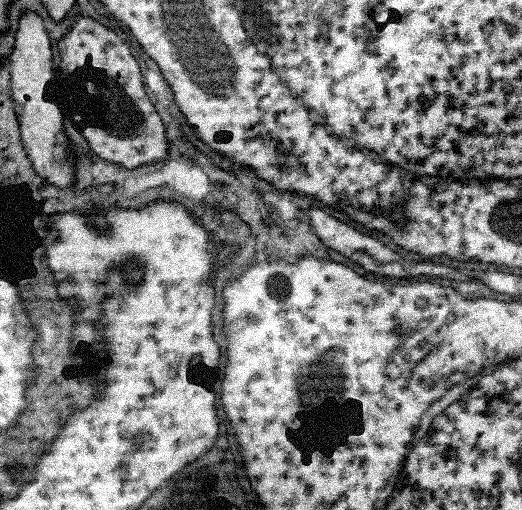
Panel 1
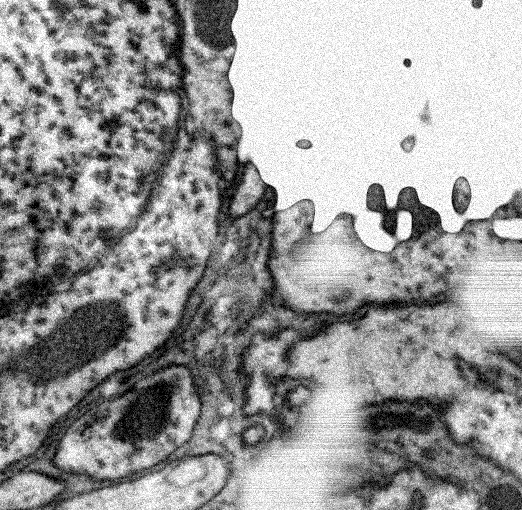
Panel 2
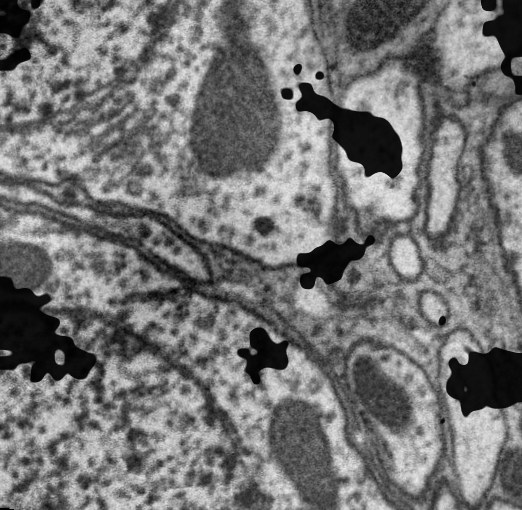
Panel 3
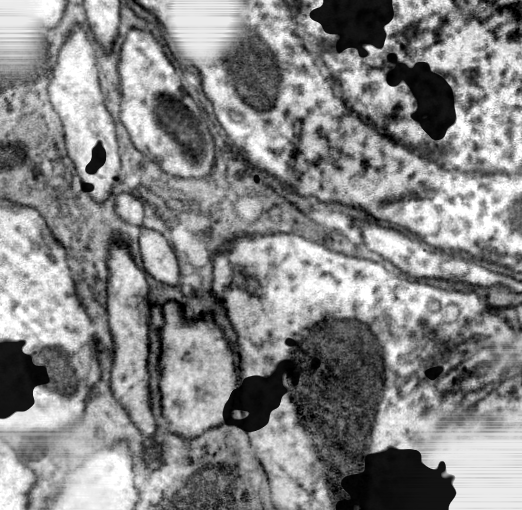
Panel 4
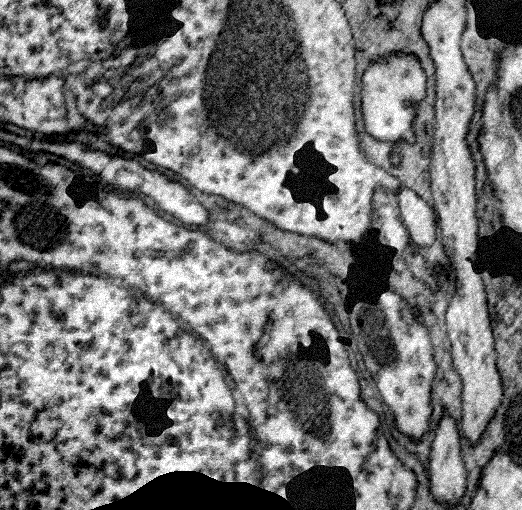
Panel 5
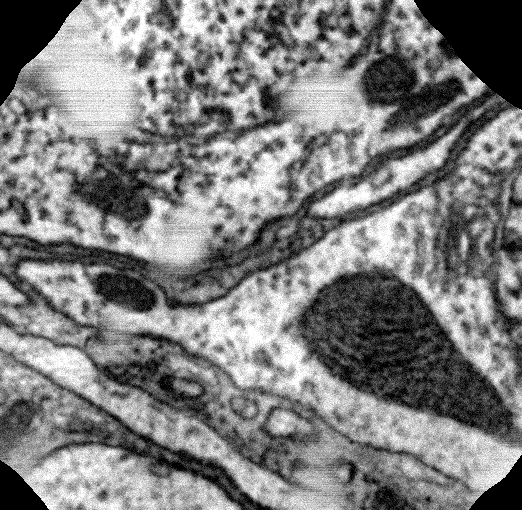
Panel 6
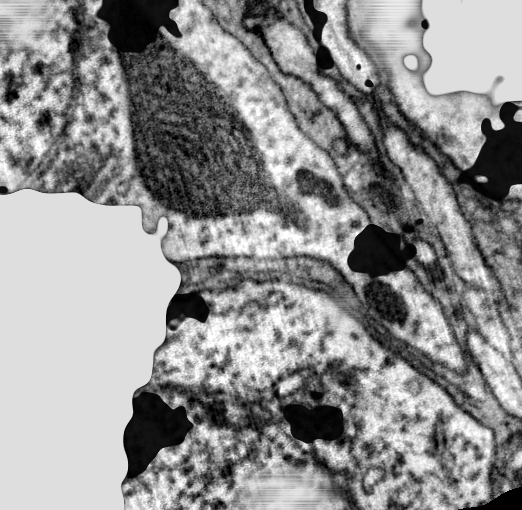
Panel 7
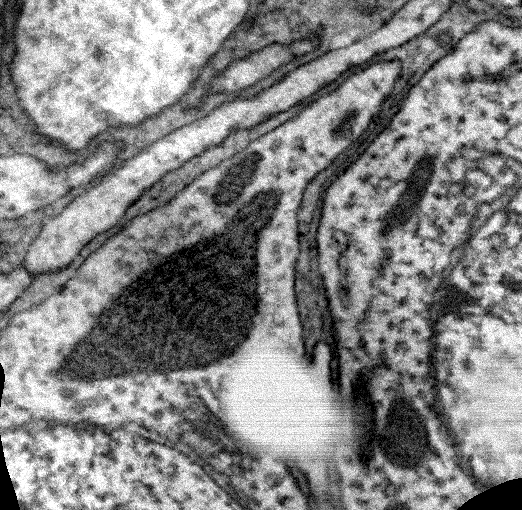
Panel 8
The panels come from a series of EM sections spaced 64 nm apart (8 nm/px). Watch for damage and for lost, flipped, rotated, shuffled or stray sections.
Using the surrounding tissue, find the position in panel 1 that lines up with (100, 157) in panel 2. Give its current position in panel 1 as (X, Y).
(386, 91)

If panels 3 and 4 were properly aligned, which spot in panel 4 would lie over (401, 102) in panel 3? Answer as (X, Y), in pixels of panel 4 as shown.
(175, 410)

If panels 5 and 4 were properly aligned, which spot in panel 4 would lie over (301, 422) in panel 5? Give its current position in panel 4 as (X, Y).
(254, 44)

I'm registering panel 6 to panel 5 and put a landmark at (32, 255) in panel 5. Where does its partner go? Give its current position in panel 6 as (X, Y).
(377, 55)

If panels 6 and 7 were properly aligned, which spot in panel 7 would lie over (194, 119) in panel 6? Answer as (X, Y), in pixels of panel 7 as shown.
(246, 425)

